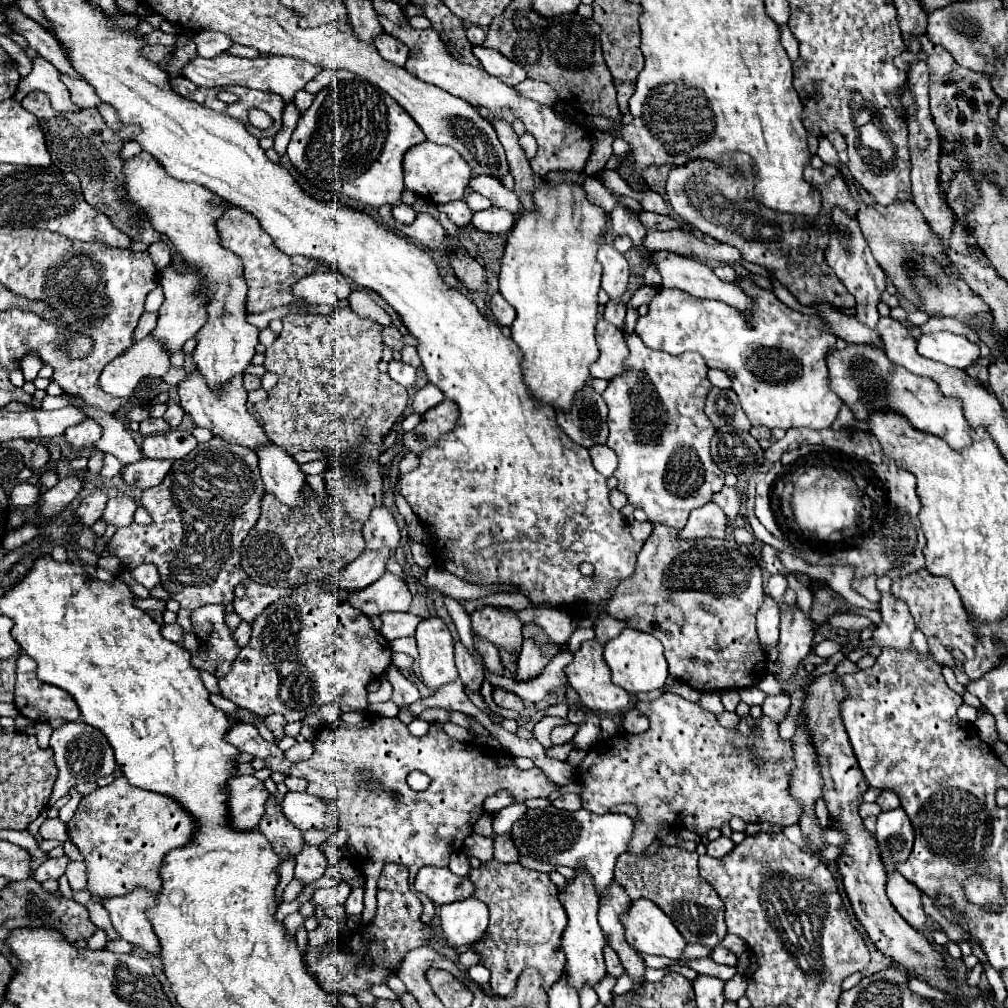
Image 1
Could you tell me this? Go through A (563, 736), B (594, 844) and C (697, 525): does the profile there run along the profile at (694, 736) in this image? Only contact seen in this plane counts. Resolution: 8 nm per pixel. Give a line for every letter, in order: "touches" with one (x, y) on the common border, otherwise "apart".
A: apart
B: touches (594, 812)
C: apart

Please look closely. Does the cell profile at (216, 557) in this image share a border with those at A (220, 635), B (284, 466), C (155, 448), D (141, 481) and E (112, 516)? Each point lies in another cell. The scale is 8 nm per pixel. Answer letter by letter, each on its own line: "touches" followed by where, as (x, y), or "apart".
A: touches (203, 607)
B: touches (259, 471)
C: touches (187, 453)
D: touches (162, 480)
E: touches (126, 526)

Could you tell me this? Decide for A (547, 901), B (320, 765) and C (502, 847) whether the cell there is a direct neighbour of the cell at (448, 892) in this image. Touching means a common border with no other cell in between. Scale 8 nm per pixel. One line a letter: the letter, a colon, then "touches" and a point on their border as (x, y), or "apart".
A: touches (472, 883)
B: touches (428, 865)
C: apart

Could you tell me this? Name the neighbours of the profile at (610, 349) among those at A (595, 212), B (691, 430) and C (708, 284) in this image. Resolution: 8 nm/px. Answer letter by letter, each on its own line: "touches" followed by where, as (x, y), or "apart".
A: touches (597, 348)
B: touches (626, 355)
C: apart

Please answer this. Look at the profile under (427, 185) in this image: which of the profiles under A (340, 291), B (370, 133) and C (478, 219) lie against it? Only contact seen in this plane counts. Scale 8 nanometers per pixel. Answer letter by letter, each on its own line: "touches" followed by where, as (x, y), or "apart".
A: apart
B: touches (402, 160)
C: apart

